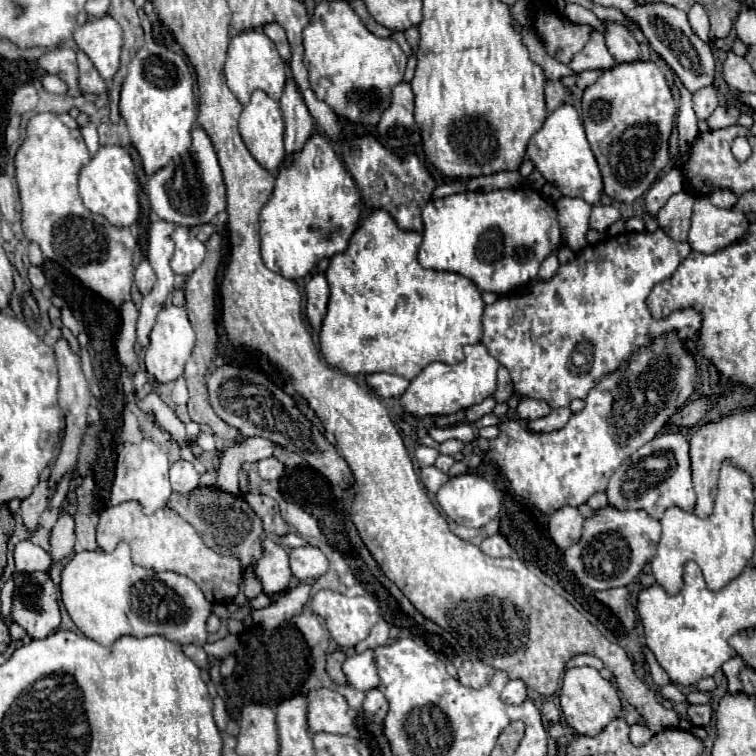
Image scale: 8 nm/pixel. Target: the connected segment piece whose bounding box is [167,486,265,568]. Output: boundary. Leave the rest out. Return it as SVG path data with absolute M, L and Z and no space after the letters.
M199 486L197 490L193 490L193 494L189 494L189 498L181 498L181 494L173 492L167 506L171 510L175 510L181 518L185 518L191 526L195 526L207 546L211 546L219 554L237 556L241 560L243 568L247 568L249 564L253 564L261 558L263 534L265 534L263 522L261 522L261 518L257 518L253 508L241 496L227 494L219 488Z

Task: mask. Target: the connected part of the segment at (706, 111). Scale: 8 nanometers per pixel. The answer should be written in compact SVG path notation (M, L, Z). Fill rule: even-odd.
M715 86L701 88L693 94L693 110L697 114L697 120L707 120L717 108L717 104L719 104L719 92Z

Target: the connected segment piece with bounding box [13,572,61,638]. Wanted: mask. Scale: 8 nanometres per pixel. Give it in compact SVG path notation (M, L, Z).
M33 572L31 578L43 588L43 594L37 598L41 600L41 610L33 612L27 610L21 602L13 602L13 620L29 634L29 638L47 638L61 624L57 606L57 588L51 582L49 574Z

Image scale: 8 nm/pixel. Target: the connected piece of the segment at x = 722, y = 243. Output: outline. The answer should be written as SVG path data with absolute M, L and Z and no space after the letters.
M705 196L695 200L687 242L701 254L715 254L739 242L749 230L747 212L735 208L715 208Z

